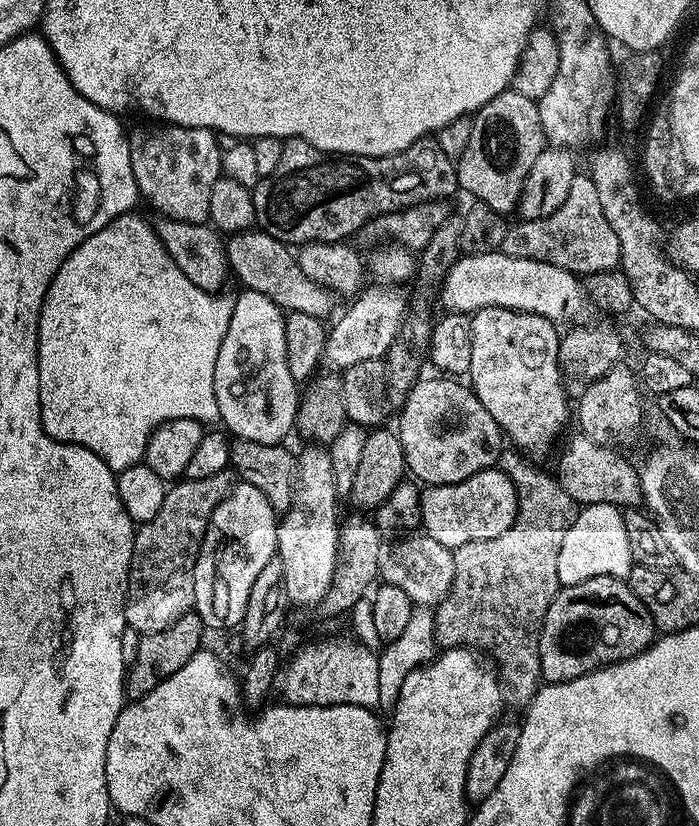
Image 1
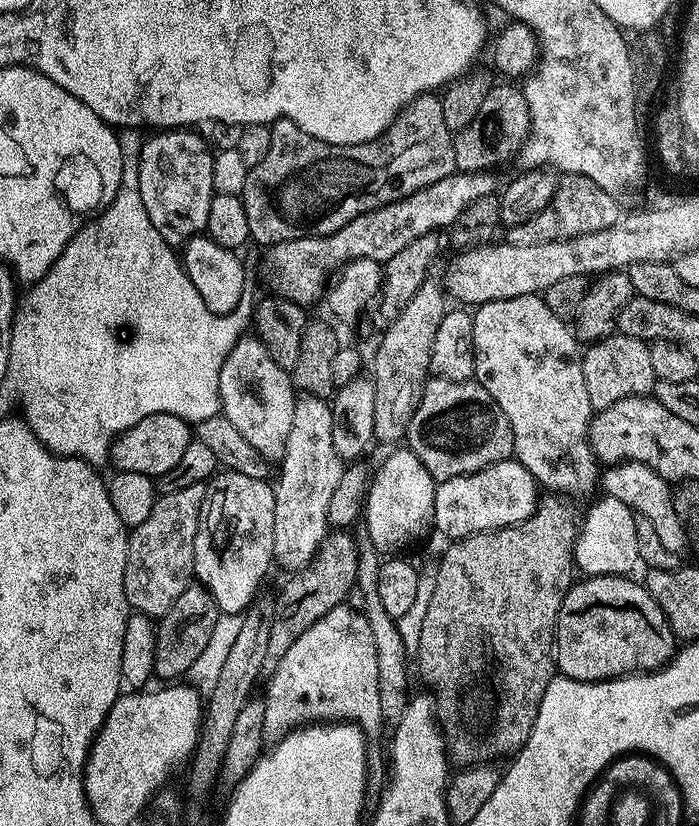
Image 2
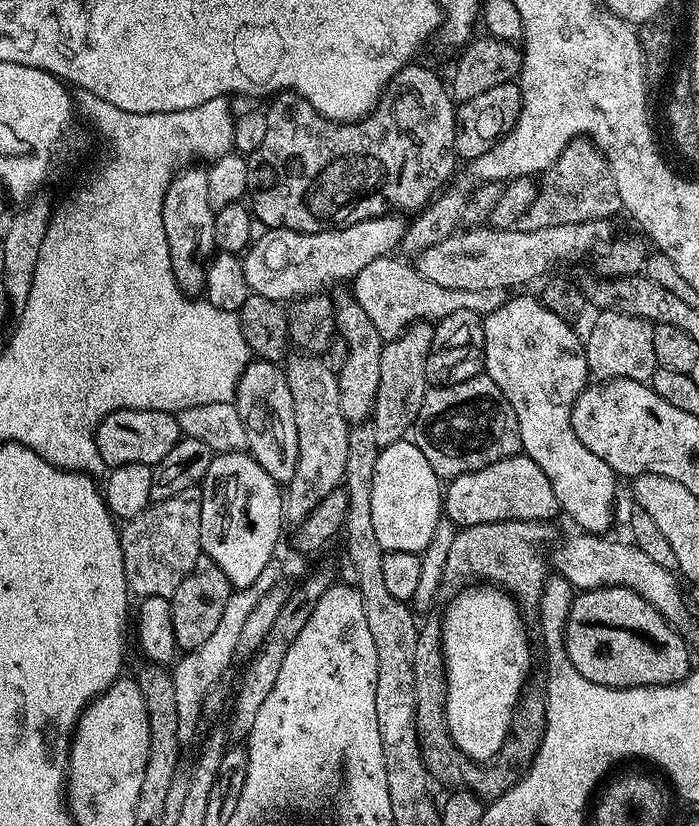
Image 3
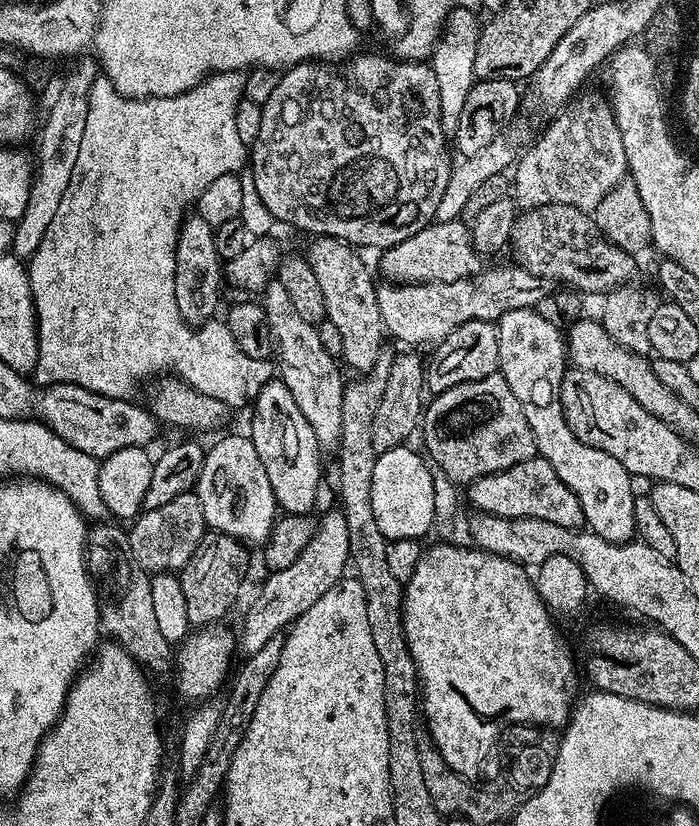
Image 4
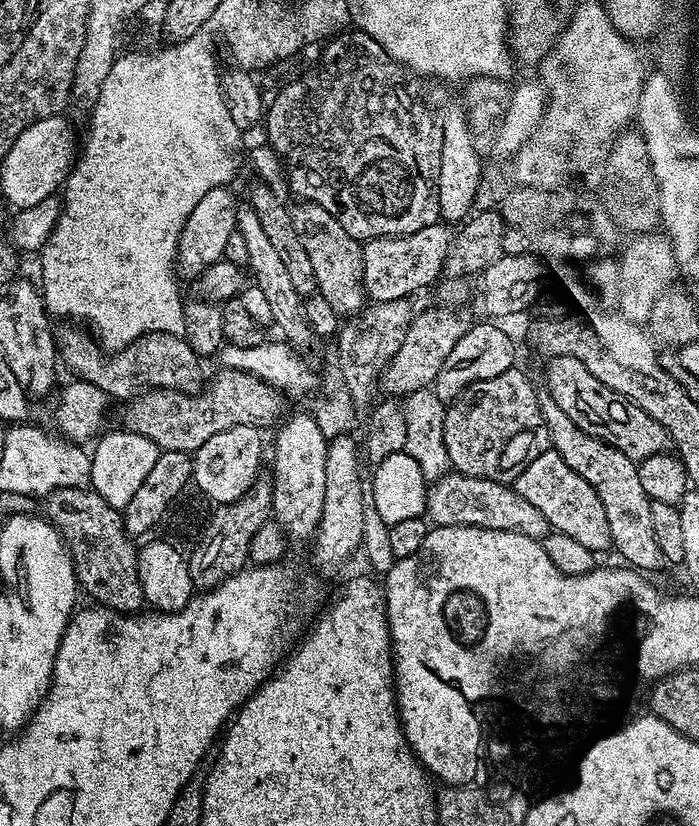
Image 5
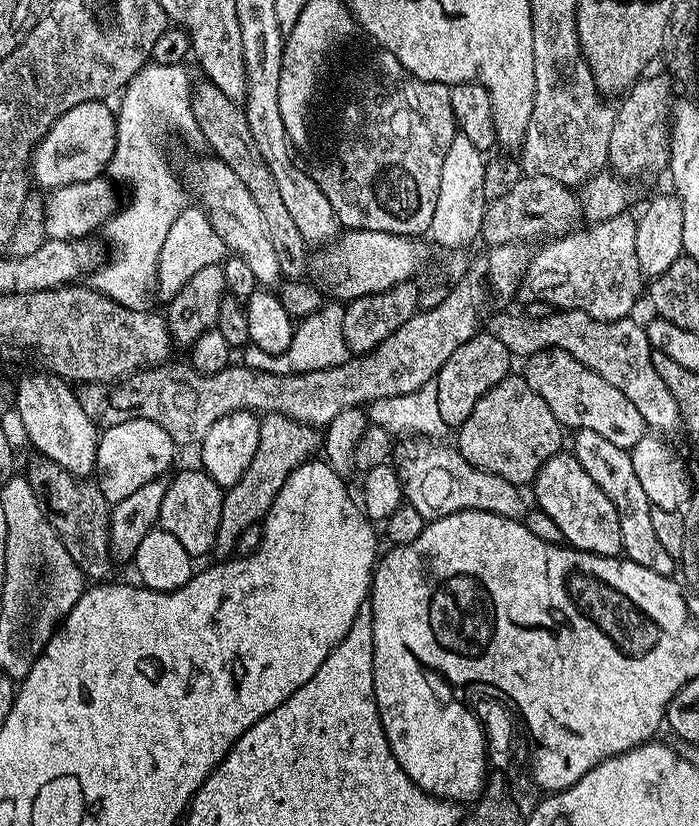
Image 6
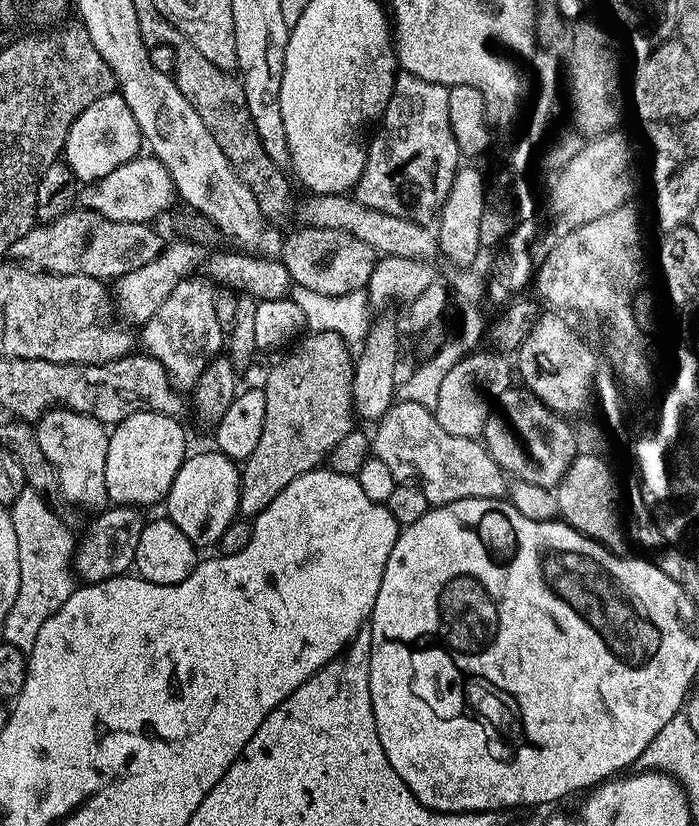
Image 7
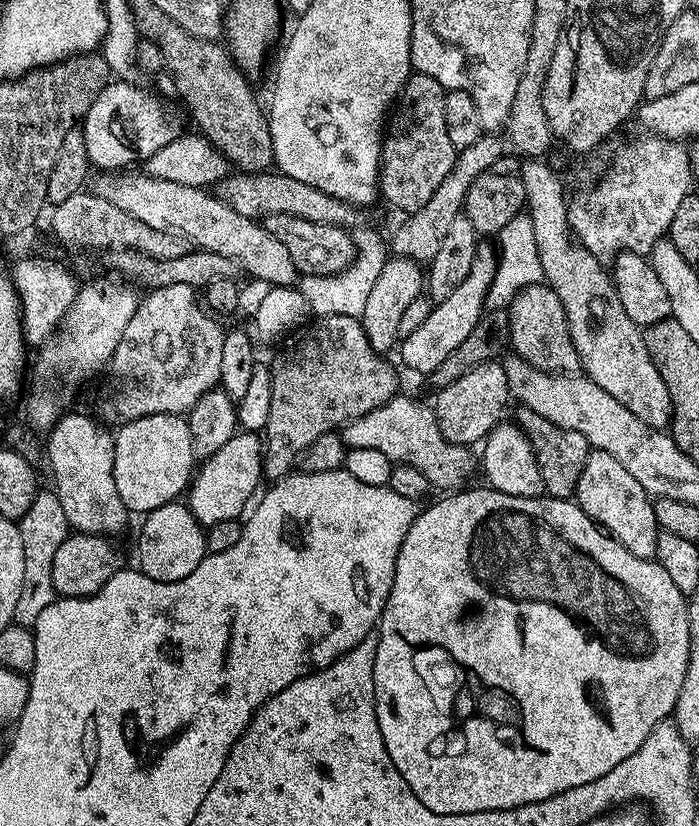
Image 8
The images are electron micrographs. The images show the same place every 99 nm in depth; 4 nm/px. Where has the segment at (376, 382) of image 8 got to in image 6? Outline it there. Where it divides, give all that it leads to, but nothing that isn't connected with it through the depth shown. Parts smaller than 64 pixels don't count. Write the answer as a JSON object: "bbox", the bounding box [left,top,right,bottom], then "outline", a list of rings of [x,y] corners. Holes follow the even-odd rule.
{"bbox":[214,412,321,558],"outline":[[[277,412],[260,416],[258,450],[254,450],[254,458],[250,461],[250,466],[246,466],[246,474],[242,474],[236,485],[224,492],[214,547],[215,555],[220,555],[217,557],[228,558],[236,552],[236,539],[242,534],[242,530],[246,530],[246,526],[254,526],[263,521],[278,490],[282,490],[286,478],[290,478],[290,474],[298,470],[298,466],[313,459],[321,448],[321,433],[313,425],[303,424]]]}

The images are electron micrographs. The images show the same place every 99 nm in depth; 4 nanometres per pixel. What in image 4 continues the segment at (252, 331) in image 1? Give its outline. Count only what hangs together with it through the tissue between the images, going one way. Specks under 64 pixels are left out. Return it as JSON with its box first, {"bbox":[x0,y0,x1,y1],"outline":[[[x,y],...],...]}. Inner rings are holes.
{"bbox":[250,378,322,513],"outline":[[[273,378],[266,386],[262,386],[254,401],[256,409],[252,412],[252,432],[250,438],[254,442],[254,450],[258,450],[258,458],[262,458],[262,466],[266,466],[266,478],[270,478],[270,490],[274,490],[277,505],[285,513],[311,513],[316,504],[316,495],[320,492],[320,456],[322,449],[314,438],[314,430],[310,430],[310,422],[306,422],[306,414],[298,410],[298,402],[294,402],[294,394],[284,385],[284,381]]]}

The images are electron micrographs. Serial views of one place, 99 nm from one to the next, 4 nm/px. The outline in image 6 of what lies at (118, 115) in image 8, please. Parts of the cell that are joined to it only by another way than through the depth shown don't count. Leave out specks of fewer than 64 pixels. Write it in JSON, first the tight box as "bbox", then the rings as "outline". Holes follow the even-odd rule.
{"bbox":[30,100,116,190],"outline":[[[103,100],[82,102],[74,106],[74,110],[66,110],[66,114],[62,114],[62,118],[58,118],[58,122],[50,126],[48,133],[37,144],[30,165],[31,179],[35,183],[37,180],[41,184],[39,185],[41,189],[51,190],[70,186],[74,182],[94,180],[107,169],[110,158],[116,154],[116,118],[113,109],[111,107],[108,109],[108,106]]]}

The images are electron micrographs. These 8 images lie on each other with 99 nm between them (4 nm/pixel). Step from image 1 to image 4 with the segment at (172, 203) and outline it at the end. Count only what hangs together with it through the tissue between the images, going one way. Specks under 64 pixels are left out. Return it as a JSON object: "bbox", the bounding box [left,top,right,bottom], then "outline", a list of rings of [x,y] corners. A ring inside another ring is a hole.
{"bbox":[172,214,222,326],"outline":[[[198,214],[185,215],[184,221],[180,224],[178,238],[174,241],[174,255],[172,258],[172,300],[178,302],[178,314],[182,314],[183,323],[193,326],[205,324],[207,320],[213,319],[213,317],[217,315],[216,307],[222,304],[222,261],[216,249],[216,234],[214,229],[206,222],[206,218],[202,218]]]}

